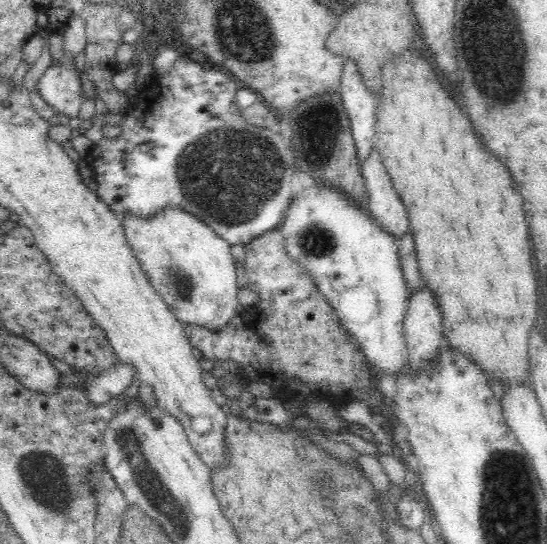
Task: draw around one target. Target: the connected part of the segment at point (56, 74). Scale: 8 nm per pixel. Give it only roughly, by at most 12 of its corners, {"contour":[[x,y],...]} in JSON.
{"contour":[[63,53],[37,90],[57,116],[77,117],[86,98],[75,57]]}

